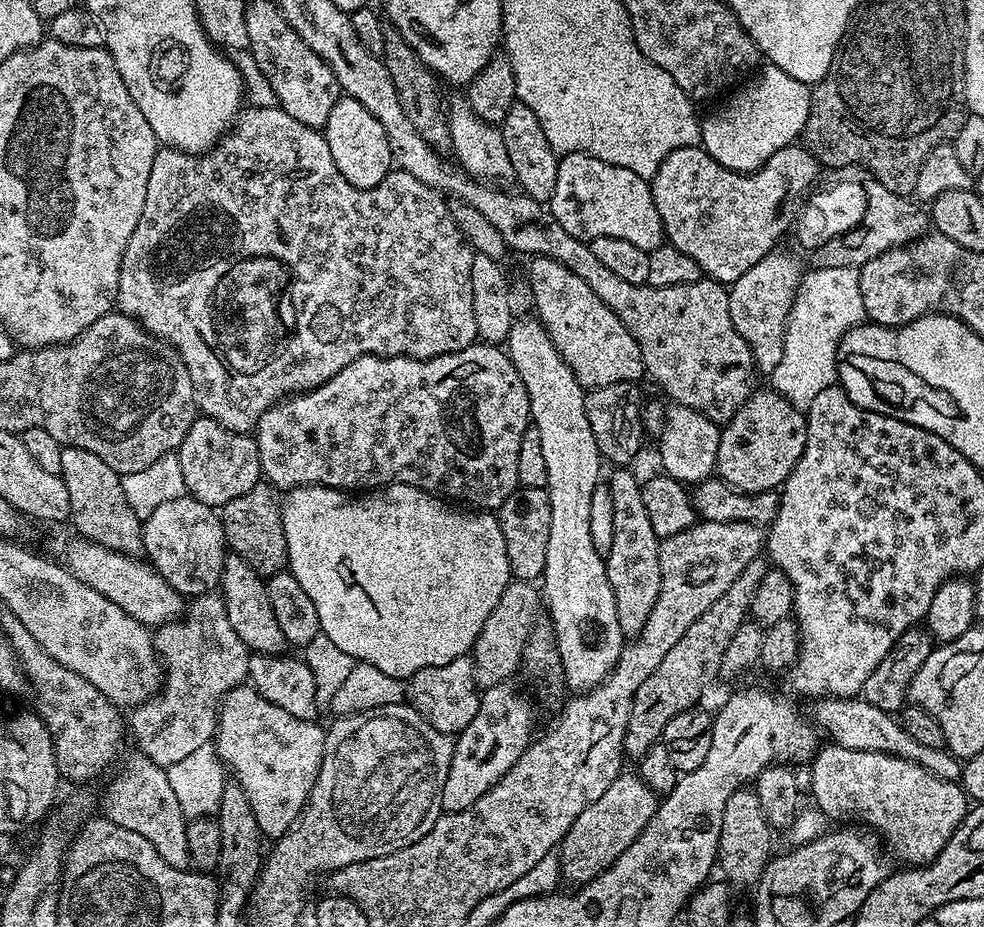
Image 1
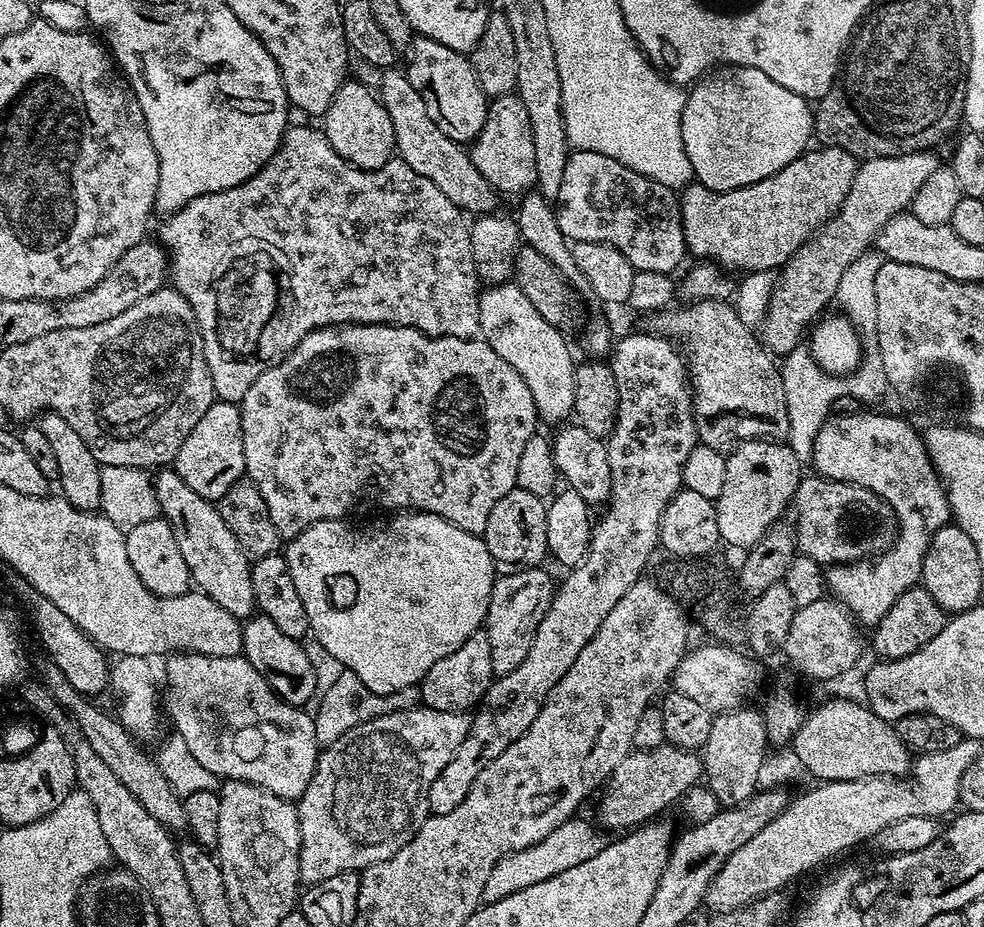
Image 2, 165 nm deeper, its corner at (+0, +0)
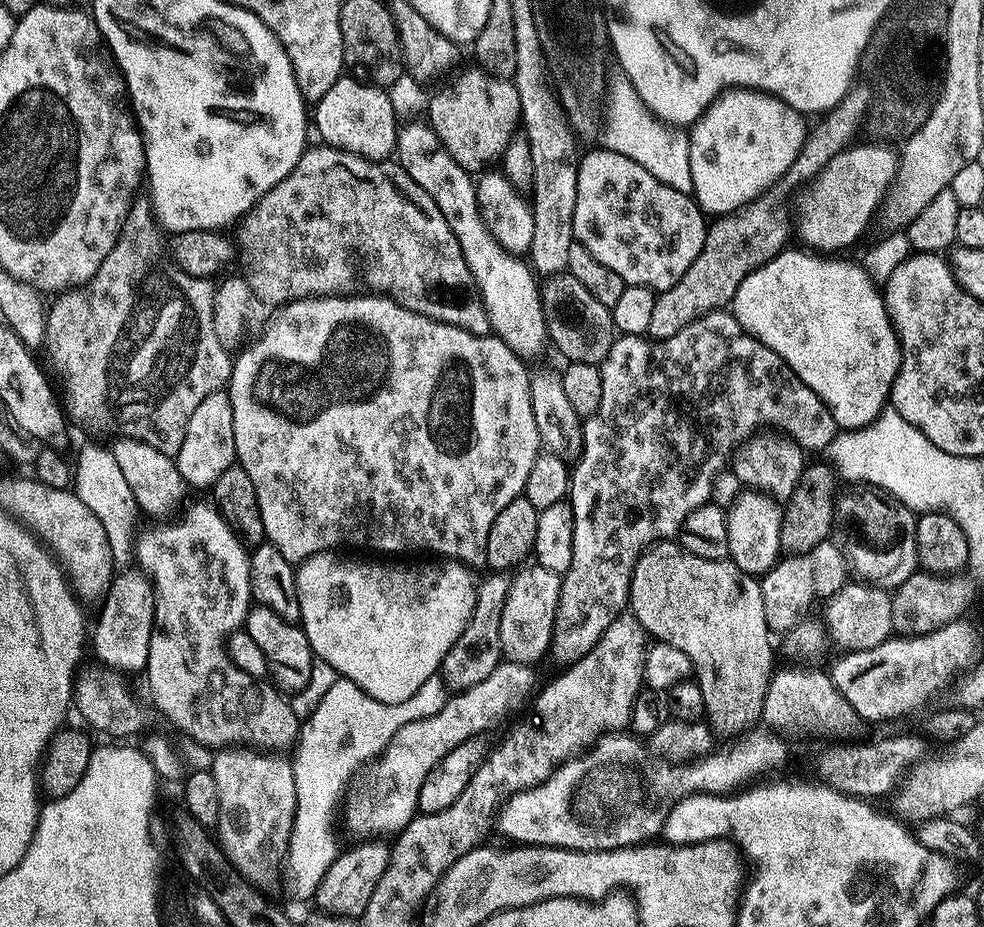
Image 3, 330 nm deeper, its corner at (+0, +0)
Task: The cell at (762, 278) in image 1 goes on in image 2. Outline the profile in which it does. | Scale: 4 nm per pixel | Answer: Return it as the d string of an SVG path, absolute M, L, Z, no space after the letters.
M932 150L901 152L895 156L883 156L863 161L857 167L854 182L850 186L850 194L846 194L840 209L821 228L813 232L812 237L784 263L784 267L779 269L775 277L772 297L768 299L768 309L764 311L764 318L758 325L759 339L769 352L783 358L789 352L801 347L800 335L804 330L806 332L813 320L825 311L823 308L827 304L831 305L835 301L838 282L842 282L842 274L846 274L850 262L854 262L854 258L858 258L863 252L873 247L882 226L886 226L886 222L890 222L890 218L894 218L899 212L905 211L911 205L914 194L918 194L922 182L926 182L926 178L934 174L938 166L936 154Z

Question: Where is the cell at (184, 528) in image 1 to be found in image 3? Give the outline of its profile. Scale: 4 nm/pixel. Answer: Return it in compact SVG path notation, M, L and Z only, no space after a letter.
M139 570L121 571L112 580L102 603L104 609L100 612L100 621L94 624L94 631L90 636L90 644L91 647L96 647L97 658L108 667L105 669L116 674L143 673L148 667L150 638L154 626L152 583Z

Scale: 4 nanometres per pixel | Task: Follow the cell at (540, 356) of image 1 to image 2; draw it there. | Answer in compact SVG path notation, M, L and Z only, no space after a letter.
M514 282L493 284L480 293L480 336L530 386L536 415L541 421L560 426L574 413L574 374L576 364L568 349L565 333L560 332L522 294Z

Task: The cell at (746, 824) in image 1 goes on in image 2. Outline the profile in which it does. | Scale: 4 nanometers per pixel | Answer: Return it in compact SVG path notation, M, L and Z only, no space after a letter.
M752 706L735 708L729 712L719 713L710 726L710 738L706 738L702 749L702 776L706 787L712 791L720 806L739 808L747 804L750 797L755 796L759 789L758 770L761 769L770 745L767 740L763 711L752 709Z

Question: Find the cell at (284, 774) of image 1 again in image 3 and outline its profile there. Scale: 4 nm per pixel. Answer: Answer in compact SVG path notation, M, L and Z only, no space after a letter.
M211 502L192 504L177 520L170 519L172 518L165 519L163 522L152 522L149 528L142 529L143 527L141 527L134 540L135 563L138 565L139 571L143 572L152 583L152 593L154 594L154 626L150 638L146 677L148 676L148 688L152 691L152 698L156 702L157 708L178 731L185 732L194 743L205 744L206 747L212 748L211 750L229 747L233 742L240 746L257 746L266 750L284 750L287 744L288 747L295 745L302 721L294 714L291 703L271 683L268 685L268 682L255 680L250 674L238 670L238 666L232 661L232 655L228 653L229 640L233 633L239 632L245 627L248 610L254 604L250 590L249 549L244 541L234 534L232 527L224 521L220 511Z

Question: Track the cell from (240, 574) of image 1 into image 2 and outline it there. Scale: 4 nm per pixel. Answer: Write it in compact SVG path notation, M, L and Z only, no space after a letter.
M174 470L157 471L154 483L163 519L168 521L178 538L182 558L186 558L186 566L192 572L192 584L218 602L222 610L234 614L236 620L247 620L257 611L252 581L253 561L249 560L242 546L238 546L238 538L230 534L230 526L222 522L219 507L213 501L204 500L202 494L194 494Z

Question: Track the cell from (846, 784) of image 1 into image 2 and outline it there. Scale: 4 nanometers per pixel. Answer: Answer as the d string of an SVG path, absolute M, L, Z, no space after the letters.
M828 700L803 717L790 747L801 758L805 773L813 772L820 782L863 776L904 778L909 775L910 753L902 738L898 738L895 727L878 718L871 708L860 704L852 700Z

